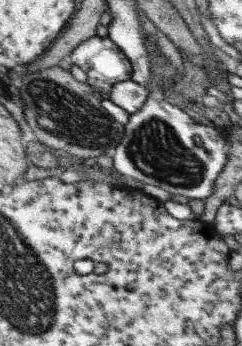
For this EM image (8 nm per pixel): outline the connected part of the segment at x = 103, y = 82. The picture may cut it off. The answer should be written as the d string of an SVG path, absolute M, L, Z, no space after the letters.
M94 36L68 54L70 64L78 65L88 76L88 85L97 88L101 98L110 99L110 90L117 81L132 76L132 63L125 53L108 37Z

